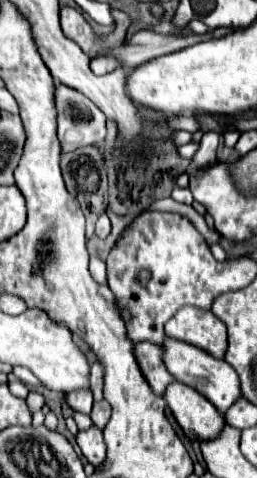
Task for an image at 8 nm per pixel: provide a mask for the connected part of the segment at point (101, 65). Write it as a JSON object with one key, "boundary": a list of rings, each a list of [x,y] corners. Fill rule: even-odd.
{"boundary":[[[95,58],[95,60],[91,60],[91,70],[93,70],[93,74],[97,74],[97,76],[111,72],[111,70],[115,70],[117,66],[119,66],[119,62],[115,62],[113,58]]]}

